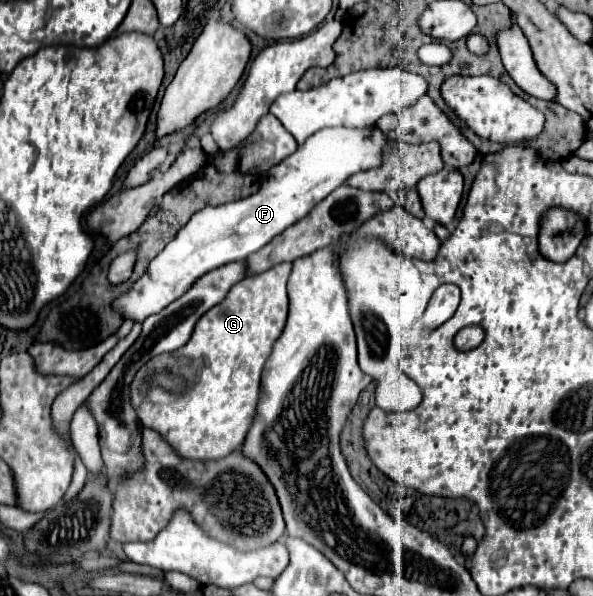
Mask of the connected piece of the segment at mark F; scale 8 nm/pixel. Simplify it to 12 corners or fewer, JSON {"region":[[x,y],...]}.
{"region":[[396,133],[310,135],[254,195],[194,213],[114,311],[134,323],[244,261]]}

